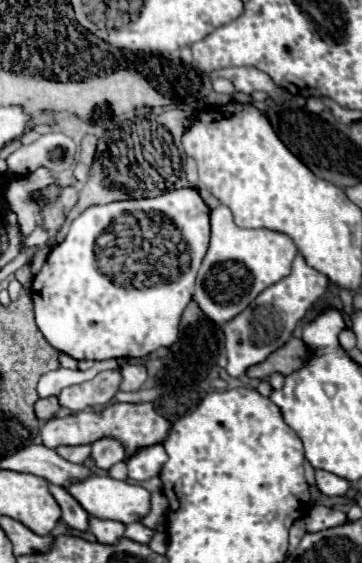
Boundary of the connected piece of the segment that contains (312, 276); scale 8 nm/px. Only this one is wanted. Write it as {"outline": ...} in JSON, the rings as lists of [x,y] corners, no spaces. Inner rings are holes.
{"outline":[[[298,254],[292,264],[290,276],[268,286],[264,292],[256,296],[256,300],[244,312],[222,324],[222,332],[226,338],[226,356],[228,356],[226,372],[230,376],[242,376],[250,366],[264,362],[272,352],[282,348],[292,338],[294,328],[314,306],[314,302],[324,296],[326,288],[328,288],[328,278],[318,270],[310,268],[306,260]]]}

